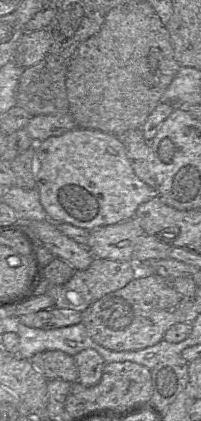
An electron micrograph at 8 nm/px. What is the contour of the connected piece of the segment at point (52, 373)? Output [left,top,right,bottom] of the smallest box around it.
[28,351,79,383]

